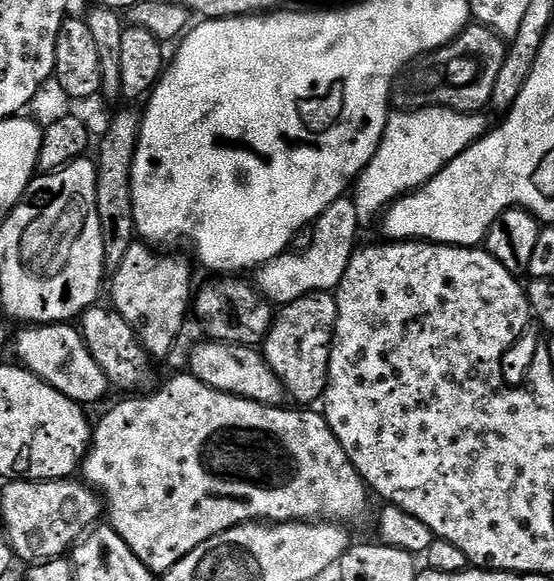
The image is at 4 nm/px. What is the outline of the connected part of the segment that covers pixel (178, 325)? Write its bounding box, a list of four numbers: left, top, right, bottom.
[108,243,192,358]

